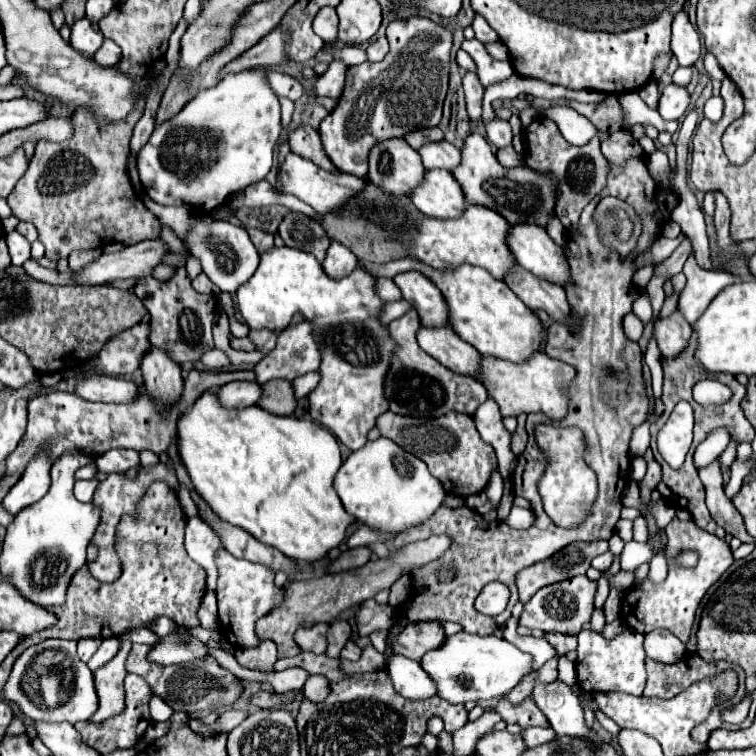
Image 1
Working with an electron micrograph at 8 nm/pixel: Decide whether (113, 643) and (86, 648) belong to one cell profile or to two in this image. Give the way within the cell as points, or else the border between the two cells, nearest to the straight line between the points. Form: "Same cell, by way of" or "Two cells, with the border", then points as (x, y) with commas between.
Two cells, with the border (87, 663), (95, 655), (95, 652), (97, 652), (97, 650), (101, 647), (101, 644), (104, 642), (104, 639)

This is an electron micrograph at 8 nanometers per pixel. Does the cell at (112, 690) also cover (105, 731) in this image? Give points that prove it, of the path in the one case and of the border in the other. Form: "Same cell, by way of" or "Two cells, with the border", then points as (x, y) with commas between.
Two cells, with the border (89, 721), (93, 722), (93, 724), (99, 724), (110, 718), (122, 715), (126, 708), (124, 681), (128, 673)

